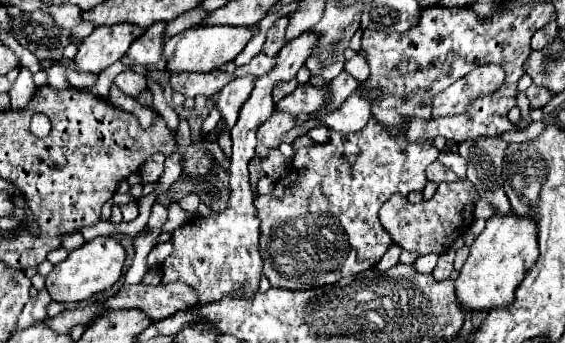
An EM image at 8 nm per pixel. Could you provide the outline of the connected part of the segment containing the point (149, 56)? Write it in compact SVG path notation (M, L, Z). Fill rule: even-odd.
M167 23L151 25L151 27L145 31L145 37L139 37L137 41L133 41L133 45L129 47L129 53L127 53L125 57L135 59L135 61L137 61L139 65L143 65L143 67L163 71L163 69L167 67L165 55L163 55L165 29L167 29Z

